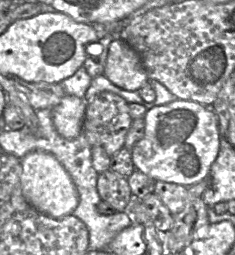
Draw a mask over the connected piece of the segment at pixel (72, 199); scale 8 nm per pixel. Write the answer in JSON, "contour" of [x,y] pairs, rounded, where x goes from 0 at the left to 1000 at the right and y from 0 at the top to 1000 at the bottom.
{"contour":[[[149,588],[85,624],[85,725],[106,784],[157,827],[230,855],[302,843],[336,792],[315,714],[217,600]]]}

